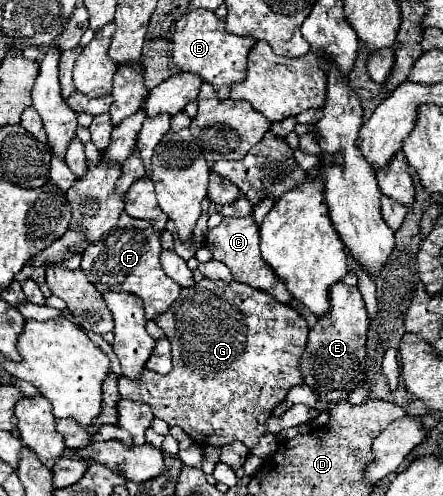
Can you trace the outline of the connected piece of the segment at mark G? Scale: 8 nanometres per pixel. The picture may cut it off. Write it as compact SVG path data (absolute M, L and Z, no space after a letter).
M203 279L193 287L185 287L173 305L155 317L155 323L171 341L173 371L169 375L145 371L139 381L119 377L121 399L147 403L157 419L167 421L169 427L181 427L199 445L223 447L231 441L241 441L249 449L257 447L259 437L267 433L267 419L273 407L285 399L291 387L303 383L299 359L309 333L305 319L293 307L277 303L265 291L239 281L221 283Z

